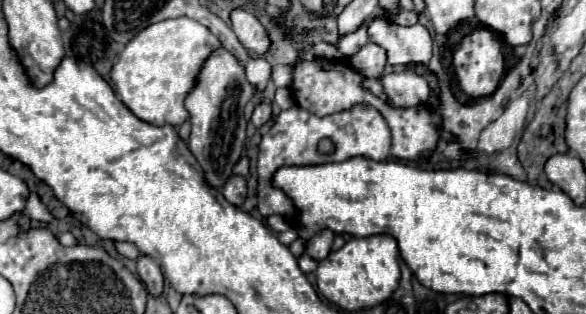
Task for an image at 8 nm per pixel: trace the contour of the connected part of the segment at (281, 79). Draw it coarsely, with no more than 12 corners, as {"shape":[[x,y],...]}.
{"shape":[[278,65],[272,69],[276,87],[290,85],[290,67]]}

